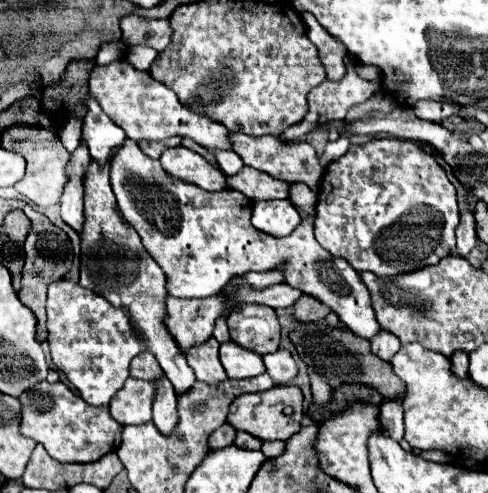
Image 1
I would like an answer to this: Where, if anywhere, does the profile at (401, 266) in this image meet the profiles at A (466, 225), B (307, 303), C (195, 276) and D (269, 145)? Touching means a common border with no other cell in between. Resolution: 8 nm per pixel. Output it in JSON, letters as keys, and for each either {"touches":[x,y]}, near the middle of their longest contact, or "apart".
{"A":{"touches":[455,234]},"B":"apart","C":{"touches":[329,251]},"D":{"touches":[320,180]}}

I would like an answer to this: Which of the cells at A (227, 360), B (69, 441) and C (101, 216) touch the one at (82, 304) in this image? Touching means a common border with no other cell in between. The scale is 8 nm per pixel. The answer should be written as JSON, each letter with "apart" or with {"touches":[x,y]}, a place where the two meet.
{"A":"apart","B":{"touches":[88,403]},"C":{"touches":[118,306]}}

